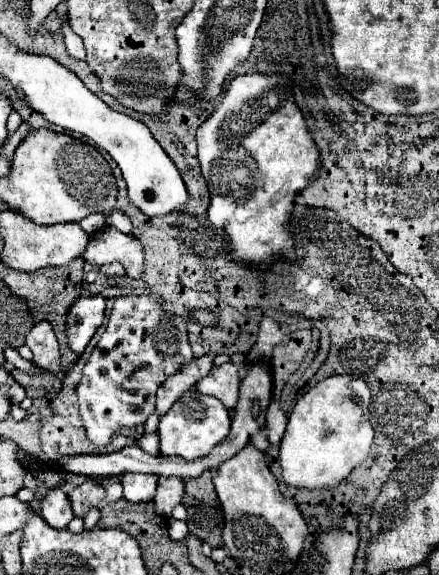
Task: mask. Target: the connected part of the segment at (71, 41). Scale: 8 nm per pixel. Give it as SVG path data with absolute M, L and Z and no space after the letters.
M68 23L62 25L62 33L64 33L64 43L66 43L66 49L68 53L74 57L74 59L86 59L86 51L84 49L83 41L70 29Z

